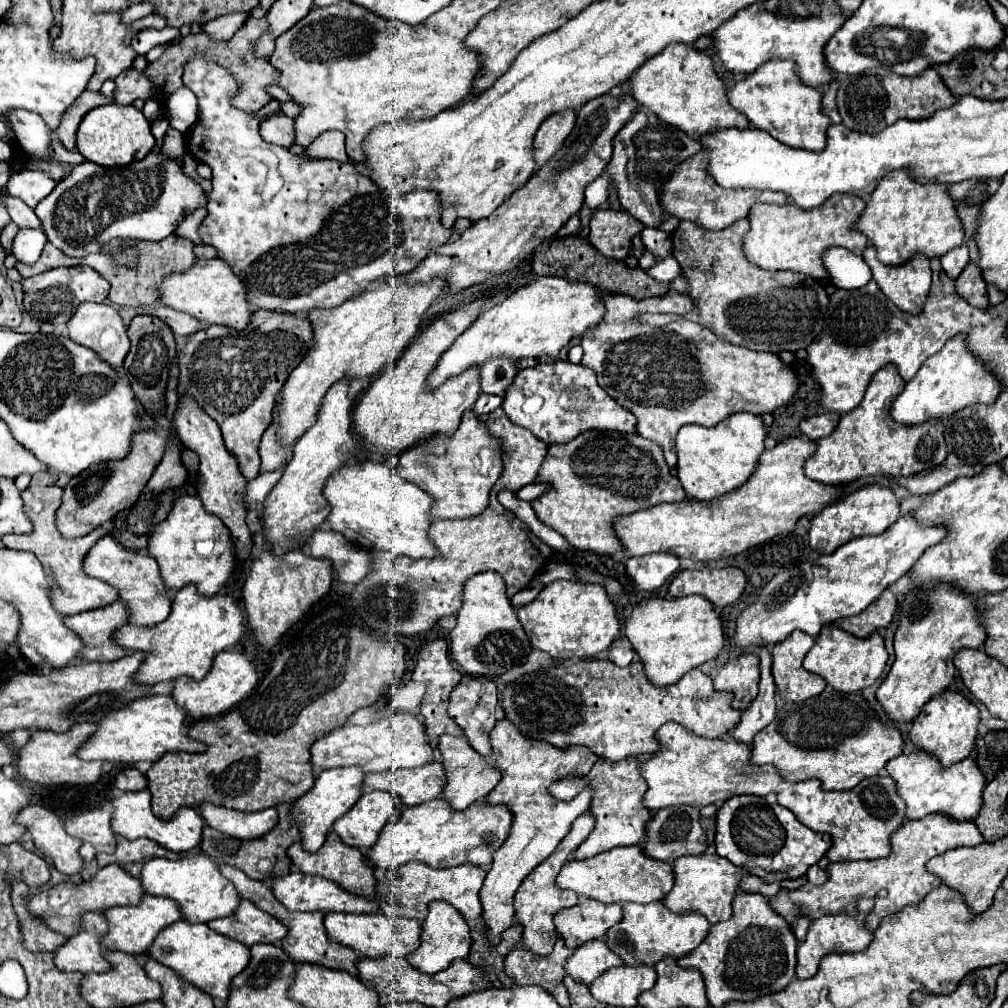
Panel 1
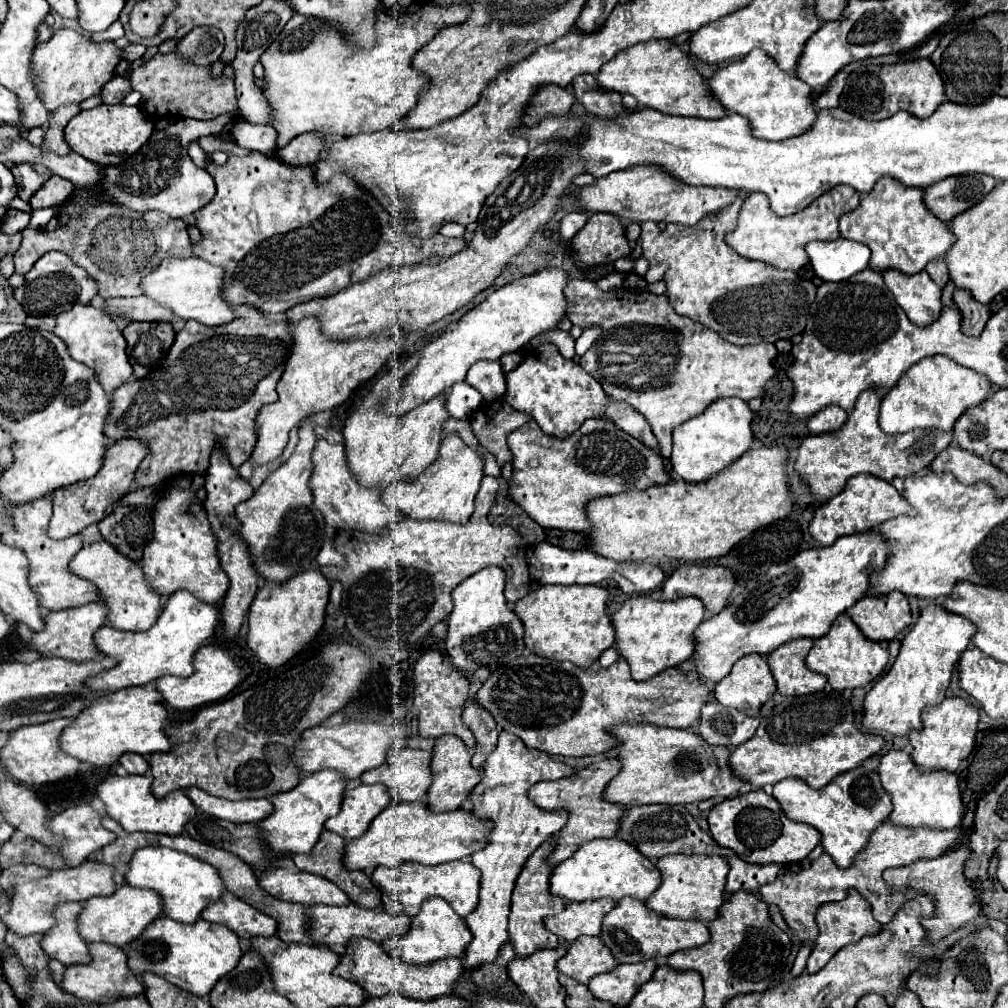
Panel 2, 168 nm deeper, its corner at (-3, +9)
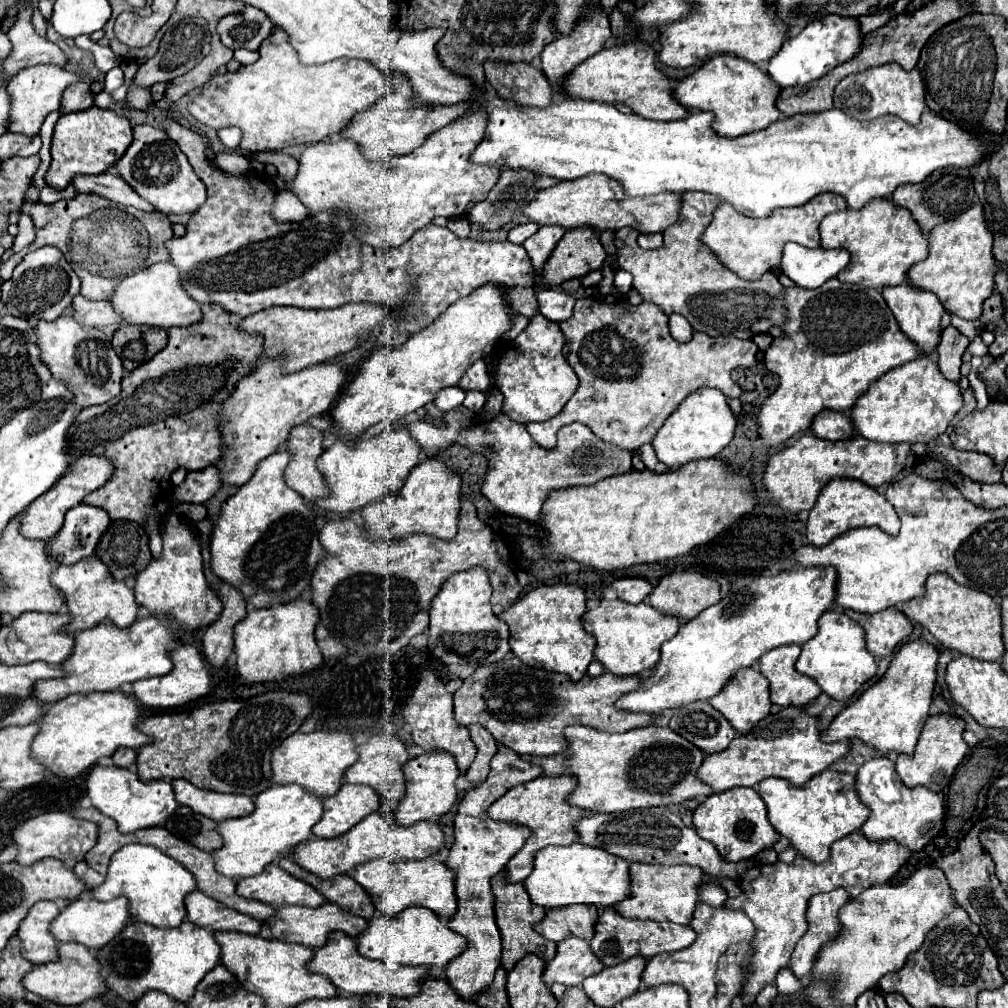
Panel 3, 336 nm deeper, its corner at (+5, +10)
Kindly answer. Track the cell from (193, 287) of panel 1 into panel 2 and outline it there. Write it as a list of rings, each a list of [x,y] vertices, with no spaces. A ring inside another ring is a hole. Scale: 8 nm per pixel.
[[[198,257],[164,259],[158,269],[148,273],[140,281],[140,287],[142,287],[146,297],[150,297],[156,303],[170,309],[176,319],[182,319],[182,321],[194,319],[202,325],[224,325],[224,323],[232,321],[234,311],[220,297],[220,289],[222,289],[222,283],[224,283],[222,275],[224,275],[222,267],[212,265],[208,261],[202,261]]]

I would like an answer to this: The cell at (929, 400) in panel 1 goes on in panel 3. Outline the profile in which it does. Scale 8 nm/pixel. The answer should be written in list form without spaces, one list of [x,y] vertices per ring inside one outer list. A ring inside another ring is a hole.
[[[930,356],[916,358],[902,366],[896,366],[884,374],[866,396],[862,396],[852,408],[854,428],[874,442],[932,442],[940,436],[956,412],[964,406],[960,382],[942,376],[938,364]]]

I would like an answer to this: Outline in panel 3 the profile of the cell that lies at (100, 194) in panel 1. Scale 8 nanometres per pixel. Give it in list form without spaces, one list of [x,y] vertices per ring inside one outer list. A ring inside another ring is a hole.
[[[148,124],[134,126],[134,142],[116,162],[118,176],[132,186],[132,190],[148,200],[162,214],[186,214],[194,212],[206,202],[204,182],[196,176],[188,158],[180,152],[178,144],[172,142],[162,128]]]

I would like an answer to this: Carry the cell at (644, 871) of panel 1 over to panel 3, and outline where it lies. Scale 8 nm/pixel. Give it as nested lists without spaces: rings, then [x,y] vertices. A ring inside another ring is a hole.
[[[580,842],[572,846],[548,846],[534,858],[534,870],[524,880],[530,900],[544,908],[558,908],[570,904],[596,904],[614,906],[630,896],[630,862],[620,860],[600,848],[584,846]]]

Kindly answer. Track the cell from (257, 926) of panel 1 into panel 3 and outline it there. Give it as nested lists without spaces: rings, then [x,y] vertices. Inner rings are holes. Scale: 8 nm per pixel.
[[[194,890],[190,896],[186,896],[186,912],[188,912],[186,918],[192,924],[208,928],[212,932],[234,930],[244,934],[260,934],[260,928],[262,928],[262,924],[252,916],[226,908],[224,904],[206,896],[200,890]]]

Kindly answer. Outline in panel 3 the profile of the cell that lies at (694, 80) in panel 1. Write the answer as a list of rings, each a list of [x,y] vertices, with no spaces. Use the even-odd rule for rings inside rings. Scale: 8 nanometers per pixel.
[[[626,42],[614,44],[600,50],[596,56],[584,60],[570,76],[566,76],[564,92],[570,98],[594,100],[594,102],[624,102],[636,114],[642,114],[650,120],[684,120],[690,114],[690,108],[684,108],[674,98],[674,82],[662,72],[656,50],[642,42]]]

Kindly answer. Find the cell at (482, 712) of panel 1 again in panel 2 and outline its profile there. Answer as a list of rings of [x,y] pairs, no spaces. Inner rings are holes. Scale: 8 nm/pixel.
[[[472,697],[466,701],[464,705],[464,713],[462,713],[464,723],[470,727],[470,731],[476,737],[476,747],[474,747],[474,755],[472,755],[472,765],[476,769],[482,769],[486,757],[496,749],[498,745],[498,729],[496,723],[492,719],[492,715],[488,711],[484,711],[482,707],[478,707]]]

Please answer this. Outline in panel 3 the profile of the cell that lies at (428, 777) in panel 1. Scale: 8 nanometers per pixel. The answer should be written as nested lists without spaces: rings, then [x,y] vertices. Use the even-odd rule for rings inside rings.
[[[384,734],[384,736],[372,736],[366,744],[358,746],[358,762],[348,768],[344,780],[348,784],[366,784],[370,788],[374,788],[378,794],[382,792],[382,796],[390,802],[400,802],[406,794],[406,778],[404,778],[404,764],[410,760],[406,746],[402,744],[400,738]]]

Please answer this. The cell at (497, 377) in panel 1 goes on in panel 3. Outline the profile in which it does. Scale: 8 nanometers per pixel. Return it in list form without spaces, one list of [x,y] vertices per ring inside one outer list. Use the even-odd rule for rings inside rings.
[[[478,360],[476,364],[472,364],[472,368],[468,368],[468,372],[460,378],[460,388],[462,390],[478,390],[478,392],[486,392],[492,384],[492,378],[488,374],[488,366],[484,360]]]

